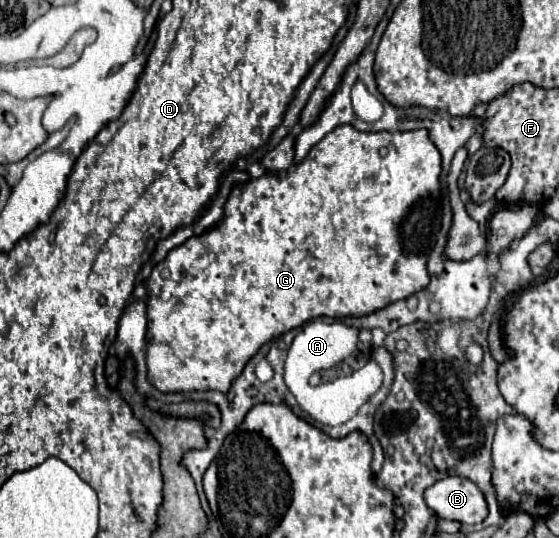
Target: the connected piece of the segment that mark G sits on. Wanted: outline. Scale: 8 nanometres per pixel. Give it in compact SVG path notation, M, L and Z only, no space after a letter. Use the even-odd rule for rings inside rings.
M344 124L344 126L334 128L330 134L326 134L326 136L308 152L308 156L306 156L298 166L294 166L292 170L286 172L286 176L280 176L278 172L266 172L264 176L260 176L260 178L256 178L256 180L248 180L244 186L240 184L240 186L232 188L232 192L230 192L230 196L228 196L228 202L226 202L226 206L224 206L224 216L222 216L222 220L220 220L216 226L212 226L212 228L208 228L206 232L202 232L200 236L192 236L192 238L186 240L182 246L174 248L174 250L166 256L166 260L152 270L152 274L150 274L150 278L148 278L148 302L146 302L146 306L148 306L148 310L146 310L146 314L148 314L148 332L146 332L146 344L148 344L148 352L146 352L148 380L150 380L160 392L194 392L194 390L220 390L220 392L226 392L226 390L230 388L230 382L244 370L246 362L260 350L260 346L266 344L266 342L270 342L270 340L276 340L280 334L284 334L284 332L288 332L288 330L292 330L292 328L298 328L298 326L302 326L304 322L308 322L308 320L312 320L312 318L318 318L318 316L344 318L344 316L370 314L370 312L374 312L374 310L380 310L380 308L396 302L396 300L404 300L404 298L408 298L408 296L424 290L424 288L428 286L428 282L430 282L430 276L428 276L428 270L426 270L428 256L430 256L430 250L434 248L434 242L436 242L436 236L438 236L438 230L440 230L440 224L442 224L442 184L440 184L440 174L442 174L442 156L440 156L440 152L438 152L438 148L434 146L434 142L430 140L426 128L408 130L408 132L360 132L360 130L356 130L354 126ZM162 268L168 268L168 270L170 270L170 276L168 276L166 280L160 280L160 270L162 270Z

